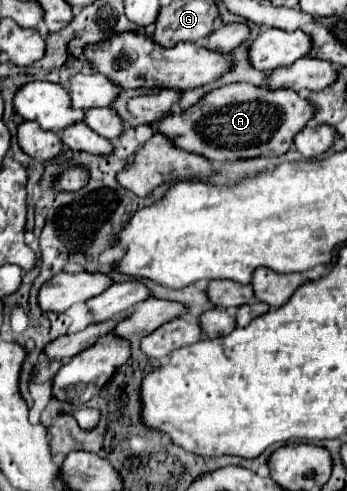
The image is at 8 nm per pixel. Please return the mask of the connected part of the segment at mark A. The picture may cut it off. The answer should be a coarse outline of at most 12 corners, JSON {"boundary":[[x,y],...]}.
{"boundary":[[231,83],[151,129],[211,163],[279,157],[315,109]]}

